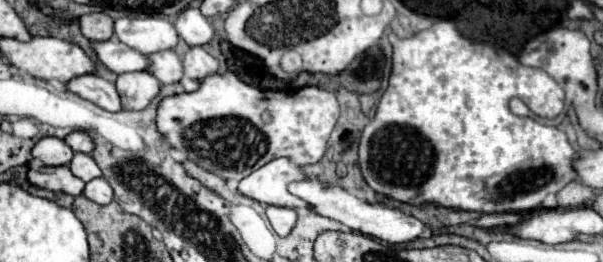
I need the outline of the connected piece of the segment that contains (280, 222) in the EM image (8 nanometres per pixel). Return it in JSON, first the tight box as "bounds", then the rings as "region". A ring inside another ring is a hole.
{"bounds":[267,206,297,236],"region":[[[267,206],[267,218],[271,220],[271,224],[279,236],[289,236],[297,222],[297,212],[291,208]]]}

